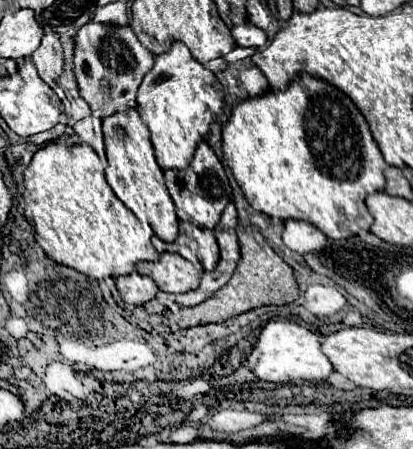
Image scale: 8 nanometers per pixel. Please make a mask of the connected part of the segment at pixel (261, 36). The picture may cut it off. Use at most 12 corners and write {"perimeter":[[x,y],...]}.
{"perimeter":[[253,23],[231,29],[237,45],[263,47],[267,35]]}

